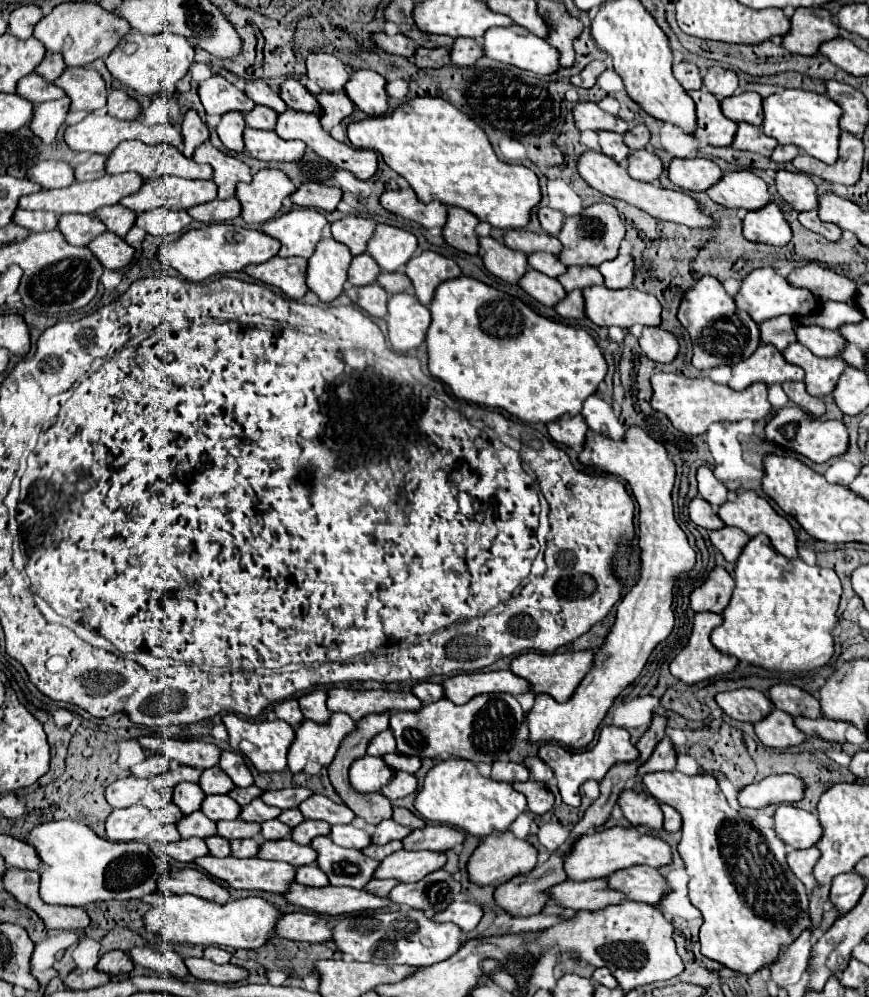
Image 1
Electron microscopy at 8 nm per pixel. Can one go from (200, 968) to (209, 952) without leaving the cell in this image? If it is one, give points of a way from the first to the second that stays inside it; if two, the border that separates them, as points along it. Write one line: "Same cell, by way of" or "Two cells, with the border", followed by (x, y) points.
Two cells, with the border (203, 958), (209, 959), (210, 961), (219, 964), (231, 963)

